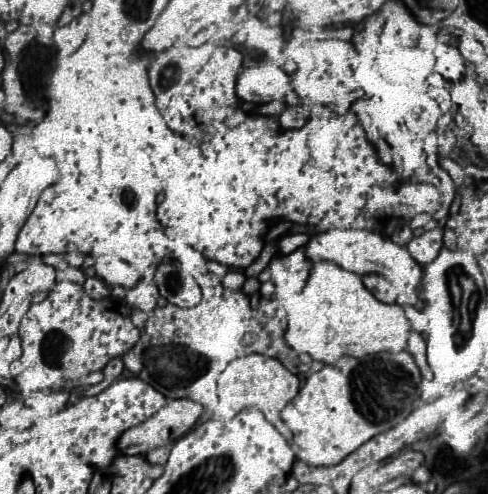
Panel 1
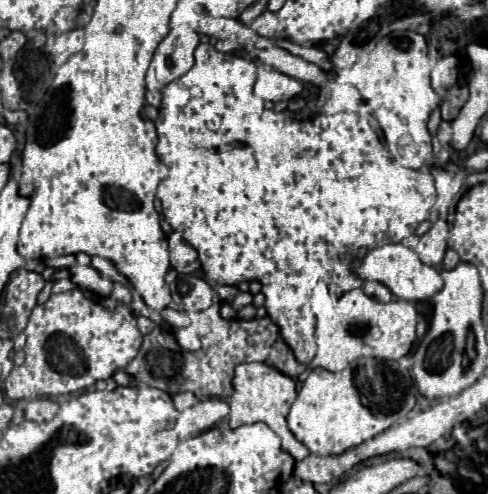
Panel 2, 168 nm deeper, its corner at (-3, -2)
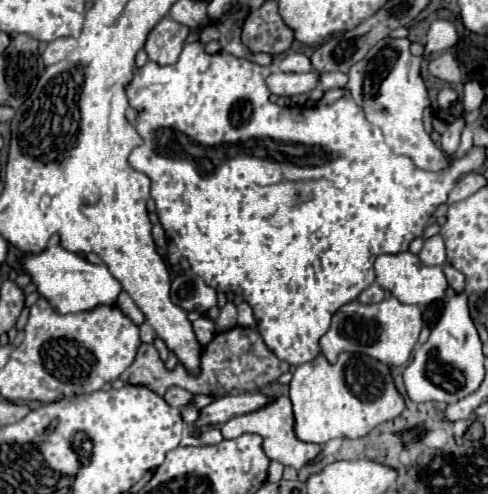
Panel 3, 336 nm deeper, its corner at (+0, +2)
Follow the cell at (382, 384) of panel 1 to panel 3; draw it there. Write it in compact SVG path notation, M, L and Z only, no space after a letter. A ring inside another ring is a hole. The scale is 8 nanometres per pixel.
M343 352L337 364L329 364L319 354L315 360L295 368L289 388L295 434L299 440L313 444L325 444L333 438L361 438L405 410L405 398L395 386L391 366L363 354Z

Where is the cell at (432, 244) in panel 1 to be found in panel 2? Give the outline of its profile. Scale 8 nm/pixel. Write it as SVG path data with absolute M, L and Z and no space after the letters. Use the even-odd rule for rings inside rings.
M446 220L436 222L424 236L420 236L420 242L416 246L416 252L420 256L420 260L428 266L440 266L442 258L448 250L448 234L450 234L450 226Z

